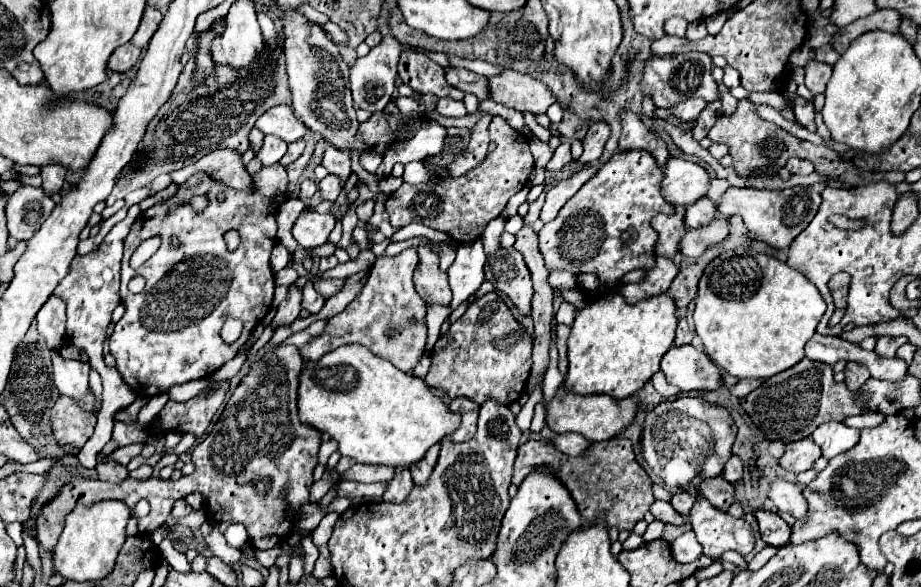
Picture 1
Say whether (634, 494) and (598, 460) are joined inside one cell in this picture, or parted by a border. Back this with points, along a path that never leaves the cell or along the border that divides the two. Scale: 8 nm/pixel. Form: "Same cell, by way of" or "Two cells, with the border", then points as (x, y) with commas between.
Same cell, by way of (617, 476)

